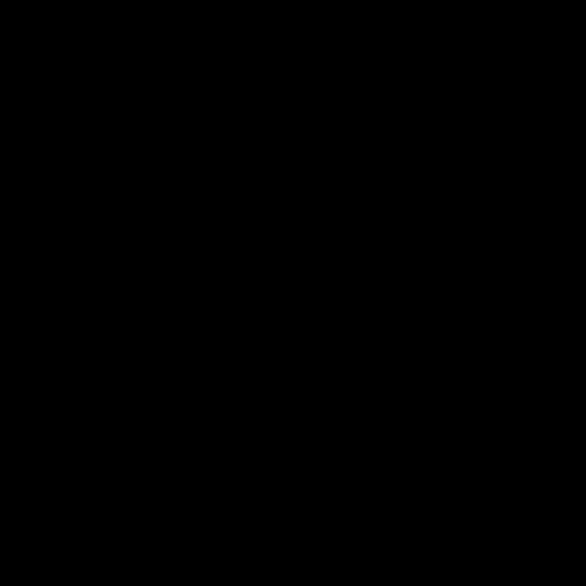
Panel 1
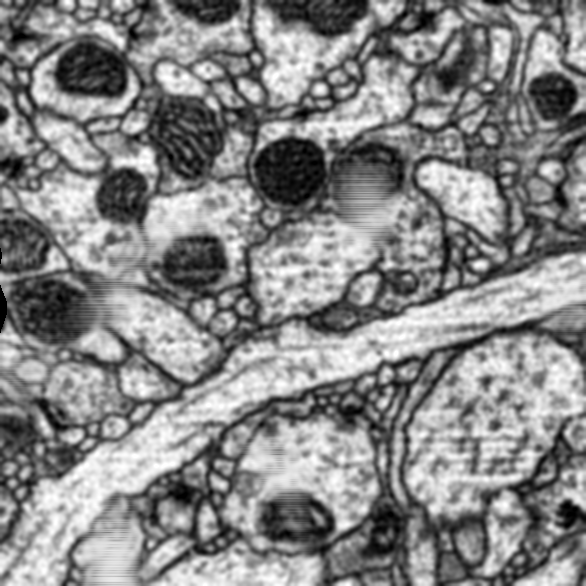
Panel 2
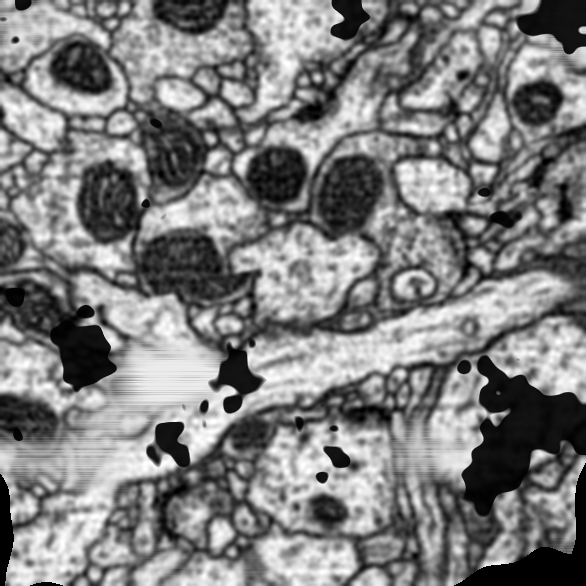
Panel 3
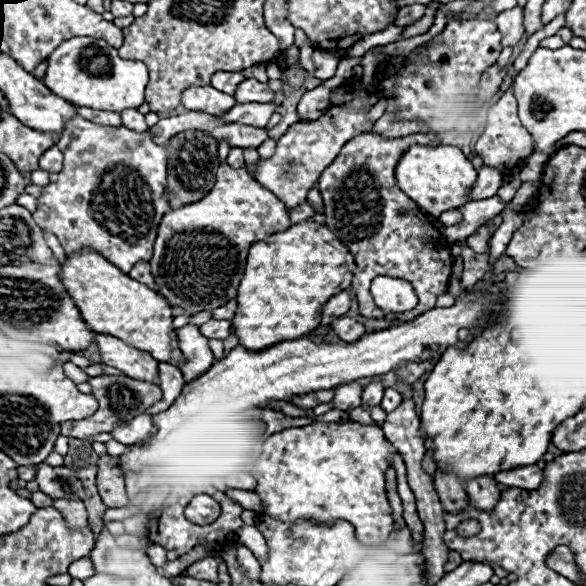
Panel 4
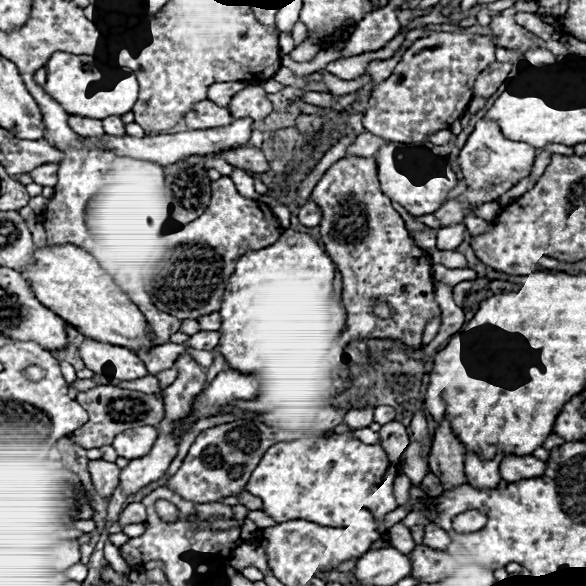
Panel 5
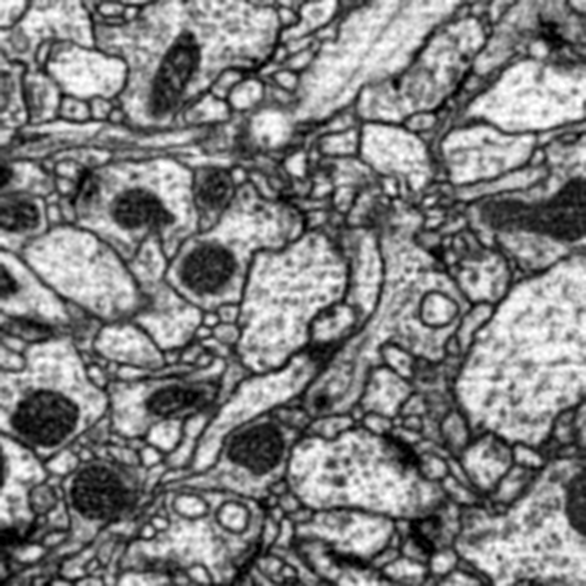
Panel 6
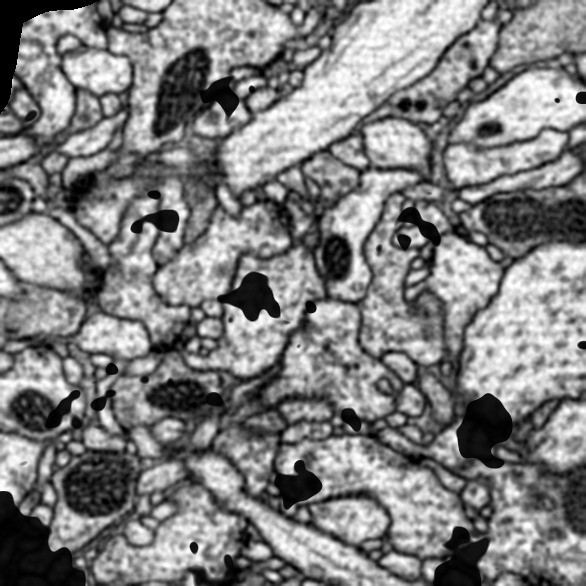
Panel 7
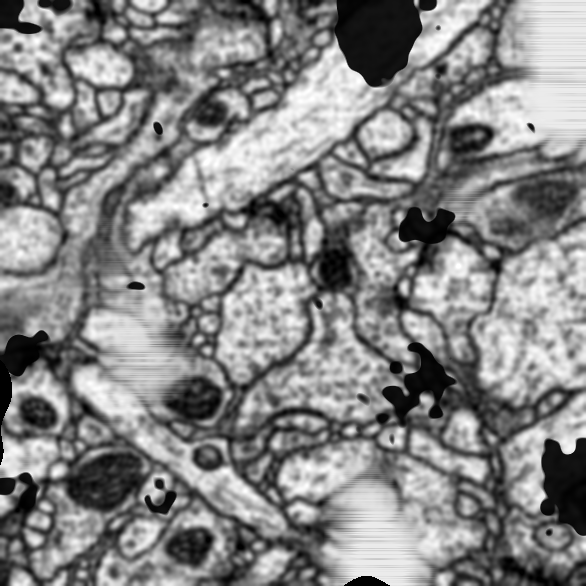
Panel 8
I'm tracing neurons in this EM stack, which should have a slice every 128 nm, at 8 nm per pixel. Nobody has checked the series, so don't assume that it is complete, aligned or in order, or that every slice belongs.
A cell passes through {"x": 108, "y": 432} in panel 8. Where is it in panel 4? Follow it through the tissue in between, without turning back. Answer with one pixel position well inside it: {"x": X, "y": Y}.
{"x": 111, "y": 485}

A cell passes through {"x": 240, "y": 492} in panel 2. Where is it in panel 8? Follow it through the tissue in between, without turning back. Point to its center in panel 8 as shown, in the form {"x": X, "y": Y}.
{"x": 429, "y": 525}

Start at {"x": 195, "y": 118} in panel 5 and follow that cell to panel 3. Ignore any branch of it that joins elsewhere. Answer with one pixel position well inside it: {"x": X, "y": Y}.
{"x": 181, "y": 96}

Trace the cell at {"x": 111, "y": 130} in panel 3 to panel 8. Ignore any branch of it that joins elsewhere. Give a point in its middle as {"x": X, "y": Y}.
{"x": 109, "y": 101}

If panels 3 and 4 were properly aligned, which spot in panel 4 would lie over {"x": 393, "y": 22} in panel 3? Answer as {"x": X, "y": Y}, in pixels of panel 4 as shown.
{"x": 407, "y": 19}

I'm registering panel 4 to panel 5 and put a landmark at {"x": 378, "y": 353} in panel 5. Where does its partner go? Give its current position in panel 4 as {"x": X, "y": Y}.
{"x": 386, "y": 343}

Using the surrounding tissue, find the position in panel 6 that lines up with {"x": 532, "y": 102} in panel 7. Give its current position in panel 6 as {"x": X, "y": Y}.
{"x": 517, "y": 99}

